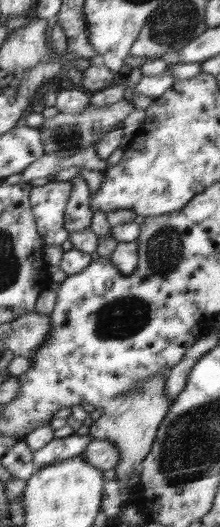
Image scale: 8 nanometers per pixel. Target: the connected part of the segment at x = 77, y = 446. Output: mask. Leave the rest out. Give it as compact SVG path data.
M77 433L65 438L54 438L43 448L33 452L33 465L38 469L61 460L73 459L85 452L85 448L88 448L93 441L94 438L90 434L82 436Z

